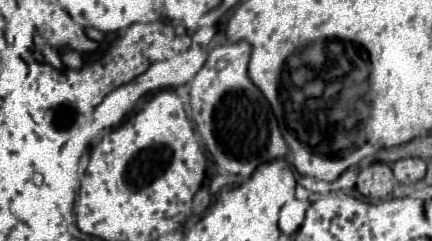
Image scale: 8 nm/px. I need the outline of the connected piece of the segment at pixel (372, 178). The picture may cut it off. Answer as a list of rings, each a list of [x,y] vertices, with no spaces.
[[[376,162],[358,174],[356,188],[366,198],[386,198],[394,188],[394,174],[392,168],[384,162]]]

